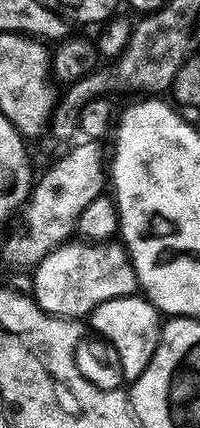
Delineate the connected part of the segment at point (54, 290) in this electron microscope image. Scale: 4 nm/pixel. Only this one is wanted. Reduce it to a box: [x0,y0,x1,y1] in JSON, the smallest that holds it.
[34,238,138,318]

